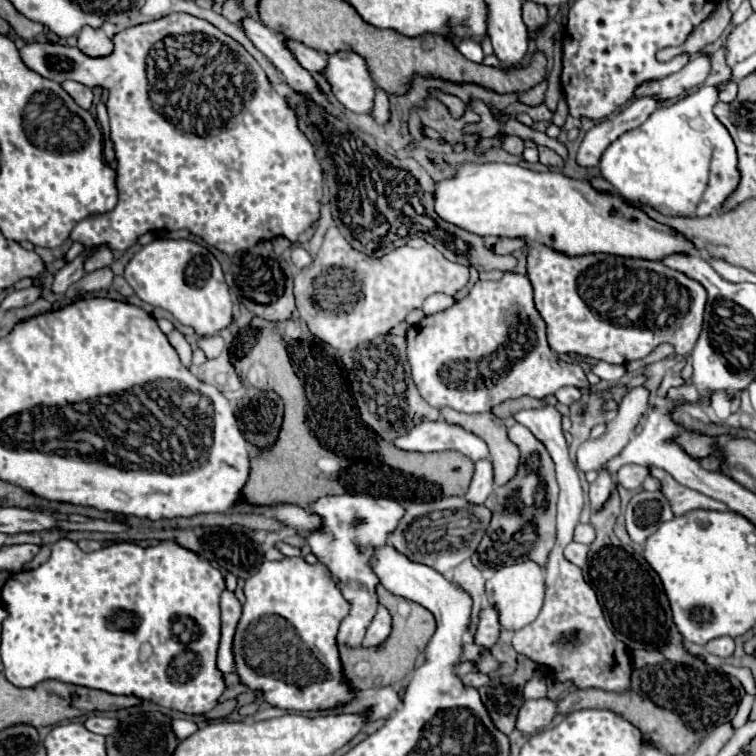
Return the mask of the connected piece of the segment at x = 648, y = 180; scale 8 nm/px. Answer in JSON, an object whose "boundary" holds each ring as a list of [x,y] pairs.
{"boundary":[[[704,85],[676,103],[658,107],[638,129],[620,135],[602,155],[602,177],[628,201],[654,207],[668,217],[704,217],[738,187],[734,141],[712,113],[718,87]]]}

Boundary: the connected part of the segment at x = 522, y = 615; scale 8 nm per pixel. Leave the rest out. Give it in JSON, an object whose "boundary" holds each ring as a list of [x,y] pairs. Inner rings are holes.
{"boundary":[[[522,561],[510,567],[502,567],[490,581],[486,581],[486,595],[490,595],[490,603],[498,609],[500,627],[506,631],[518,631],[536,619],[542,609],[544,589],[544,569],[534,561]]]}

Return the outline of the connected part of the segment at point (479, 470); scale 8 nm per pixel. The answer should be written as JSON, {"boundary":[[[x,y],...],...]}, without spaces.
{"boundary":[[[486,457],[486,459],[480,459],[476,461],[476,473],[472,477],[472,483],[468,487],[468,493],[466,493],[466,499],[470,503],[484,503],[486,497],[492,493],[494,489],[494,473],[492,473],[492,461]]]}

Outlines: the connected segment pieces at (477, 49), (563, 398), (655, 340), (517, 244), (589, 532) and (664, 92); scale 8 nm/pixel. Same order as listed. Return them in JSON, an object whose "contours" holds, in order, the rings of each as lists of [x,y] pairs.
{"contours":[[[[464,39],[456,49],[458,49],[466,59],[470,59],[472,63],[482,63],[482,59],[484,59],[484,53],[482,53],[480,43],[476,43],[476,41],[472,41],[472,39]]],[[[564,387],[564,389],[558,389],[556,393],[556,399],[560,401],[560,403],[564,403],[564,405],[572,405],[574,401],[578,401],[580,399],[580,389],[576,389],[576,387]]],[[[534,245],[528,253],[528,277],[532,281],[534,287],[534,303],[536,309],[540,311],[542,319],[546,321],[548,327],[548,343],[550,347],[560,353],[560,355],[580,355],[580,357],[592,357],[598,361],[606,361],[606,363],[616,363],[616,365],[626,365],[634,359],[644,359],[646,355],[650,355],[658,345],[662,343],[670,343],[676,351],[676,355],[688,355],[700,335],[702,329],[702,315],[704,315],[704,305],[706,305],[706,289],[698,283],[692,281],[690,277],[686,277],[680,271],[674,271],[666,265],[662,265],[660,261],[644,261],[644,259],[632,259],[632,257],[618,257],[618,255],[606,255],[606,253],[592,253],[592,255],[580,255],[580,257],[568,257],[560,251],[554,251],[546,245]]],[[[516,237],[516,239],[500,239],[494,245],[494,251],[500,253],[500,255],[506,255],[506,253],[514,253],[514,251],[522,249],[524,245],[526,245],[526,241],[522,237]]],[[[578,525],[576,531],[574,531],[574,541],[578,543],[584,543],[584,545],[590,545],[594,541],[594,529],[592,525]]],[[[702,51],[696,57],[692,57],[678,73],[672,73],[666,79],[660,79],[660,81],[648,81],[648,83],[640,85],[634,95],[636,97],[652,95],[658,101],[680,97],[682,93],[702,85],[704,79],[708,77],[710,69],[712,69],[710,67],[710,55]]]]}

